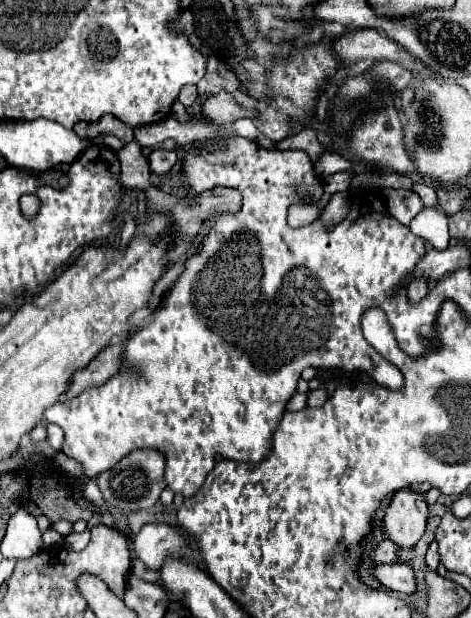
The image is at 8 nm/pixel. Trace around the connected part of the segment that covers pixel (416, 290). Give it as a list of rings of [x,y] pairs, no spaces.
[[[424,275],[414,277],[408,283],[408,297],[410,297],[410,301],[420,301],[428,293],[428,285],[430,285],[428,277],[424,277]]]

